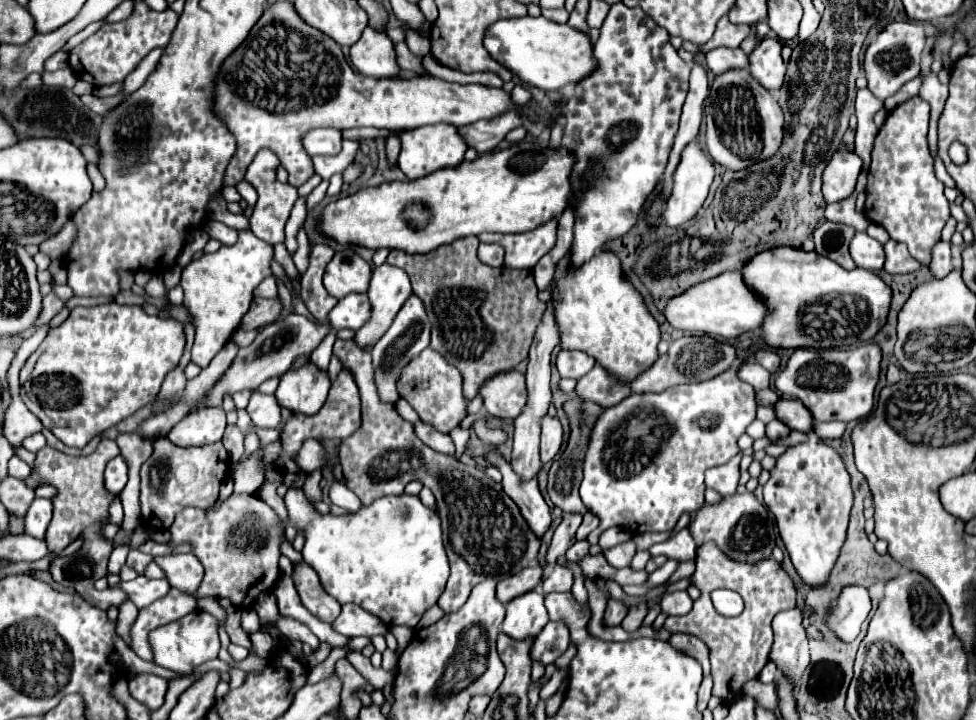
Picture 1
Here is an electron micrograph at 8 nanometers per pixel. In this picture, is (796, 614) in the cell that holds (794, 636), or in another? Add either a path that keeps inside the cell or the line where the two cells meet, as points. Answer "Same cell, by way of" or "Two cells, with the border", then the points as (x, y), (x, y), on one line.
Same cell, by way of (792, 625)

